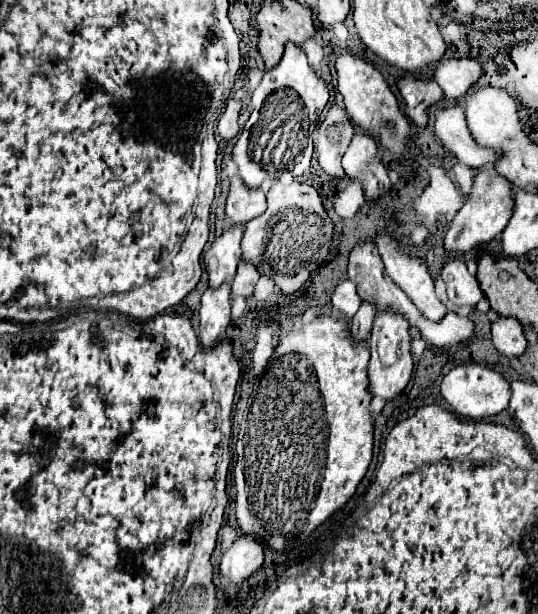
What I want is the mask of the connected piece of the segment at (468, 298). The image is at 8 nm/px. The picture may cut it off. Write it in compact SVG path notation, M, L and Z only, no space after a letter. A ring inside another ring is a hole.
M457 257L447 259L441 271L441 279L447 285L449 301L455 305L475 305L479 299L483 299L479 283L467 271L467 265L463 259L457 259Z

